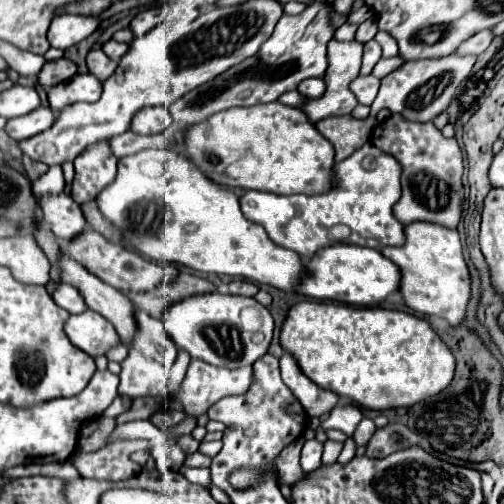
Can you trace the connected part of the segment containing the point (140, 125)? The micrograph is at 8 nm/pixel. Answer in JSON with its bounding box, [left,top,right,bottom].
[131,108,173,134]

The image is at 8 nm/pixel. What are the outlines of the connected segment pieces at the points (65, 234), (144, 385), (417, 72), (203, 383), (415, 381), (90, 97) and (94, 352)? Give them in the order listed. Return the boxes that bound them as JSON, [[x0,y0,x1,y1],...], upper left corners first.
[[39,194,87,242],[119,348,169,400],[369,56,475,122],[175,360,251,416],[281,300,455,410],[49,74,103,112],[65,310,119,358]]

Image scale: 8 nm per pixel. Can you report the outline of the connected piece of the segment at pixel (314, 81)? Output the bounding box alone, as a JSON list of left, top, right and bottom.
[297,78,326,98]

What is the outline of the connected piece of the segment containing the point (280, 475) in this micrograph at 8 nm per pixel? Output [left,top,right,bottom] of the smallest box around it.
[275,436,305,486]

